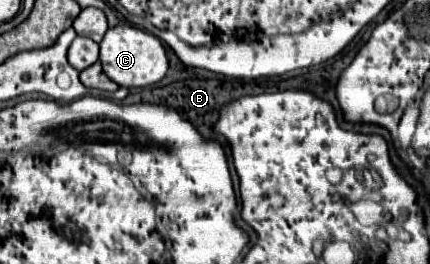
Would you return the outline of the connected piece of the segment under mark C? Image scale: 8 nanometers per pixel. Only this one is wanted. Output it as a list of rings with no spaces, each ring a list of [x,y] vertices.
[[[118,24],[114,28],[108,28],[108,34],[100,42],[100,62],[108,78],[124,88],[142,88],[156,84],[168,72],[168,56],[162,42],[154,34],[132,24]]]

